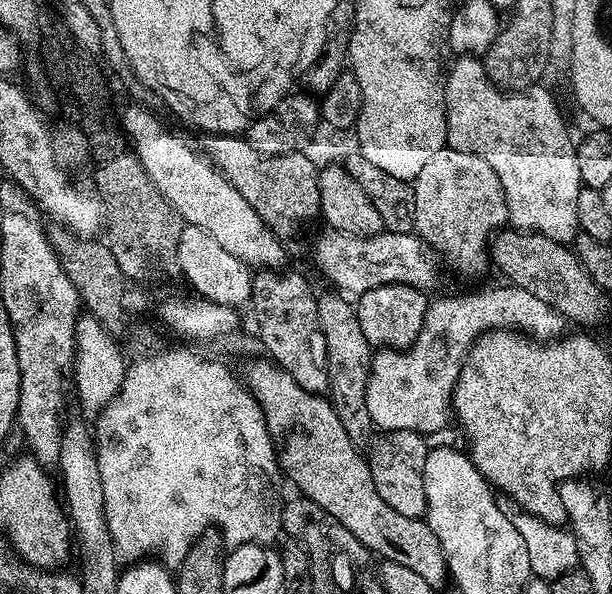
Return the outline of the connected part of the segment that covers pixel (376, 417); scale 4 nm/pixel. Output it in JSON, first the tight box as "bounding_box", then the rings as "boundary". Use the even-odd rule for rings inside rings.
{"bounding_box":[366,286,564,434],"boundary":[[[505,286],[506,288],[490,288],[487,292],[476,292],[472,296],[444,296],[440,300],[431,299],[426,305],[426,324],[420,330],[420,334],[416,338],[416,342],[411,348],[405,350],[378,350],[373,353],[370,361],[370,377],[368,378],[368,390],[366,391],[366,405],[368,406],[368,414],[370,415],[370,423],[375,429],[382,432],[395,432],[396,430],[412,430],[423,434],[431,434],[430,432],[438,432],[446,423],[452,420],[452,401],[454,398],[454,387],[460,378],[460,370],[462,364],[466,361],[466,356],[470,352],[471,346],[475,340],[487,330],[517,330],[539,342],[549,342],[563,335],[564,318],[552,306],[548,306],[548,302],[540,302],[540,298],[536,298],[536,294],[528,294],[528,290],[520,290],[513,286]]]}

